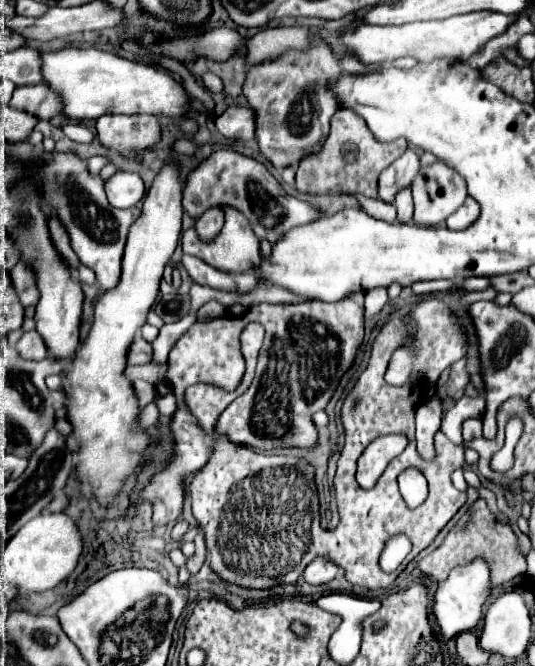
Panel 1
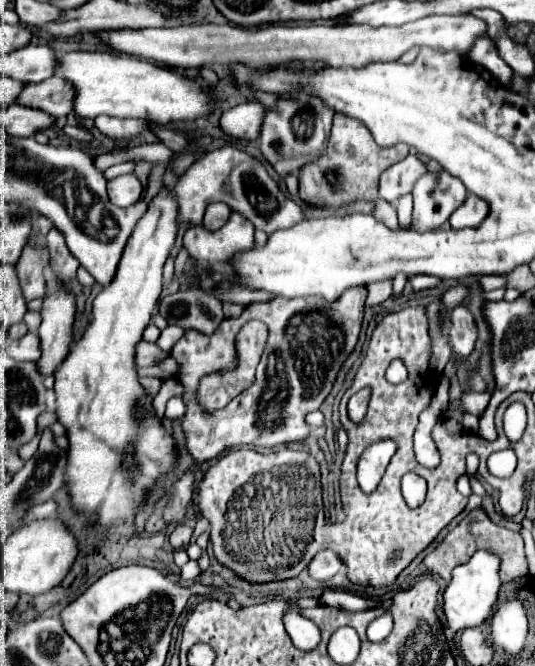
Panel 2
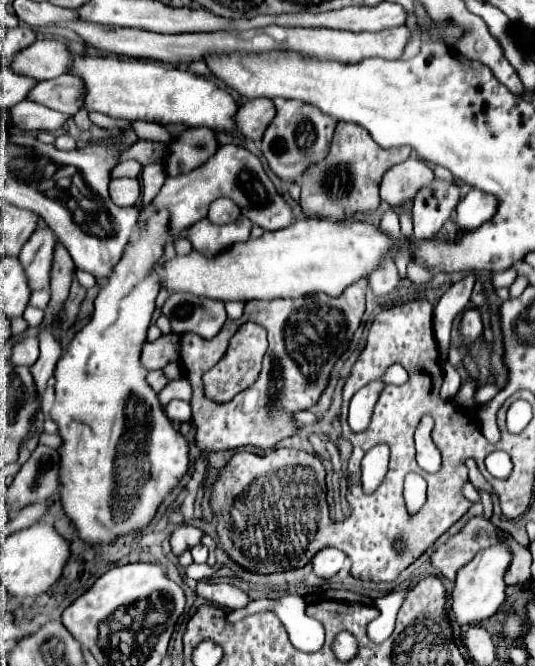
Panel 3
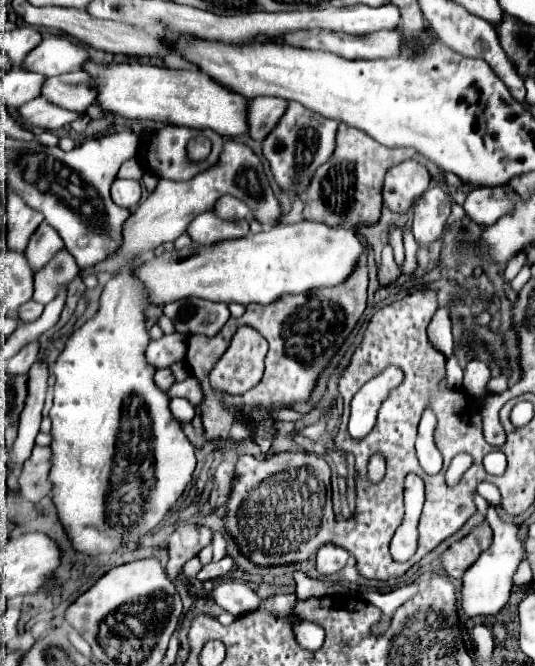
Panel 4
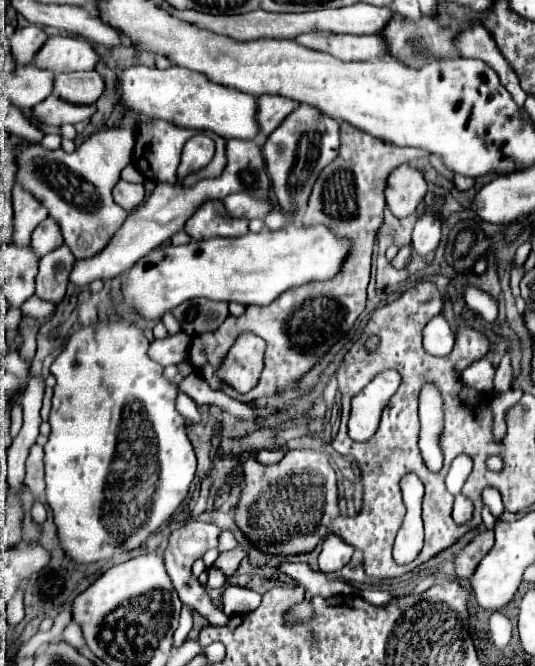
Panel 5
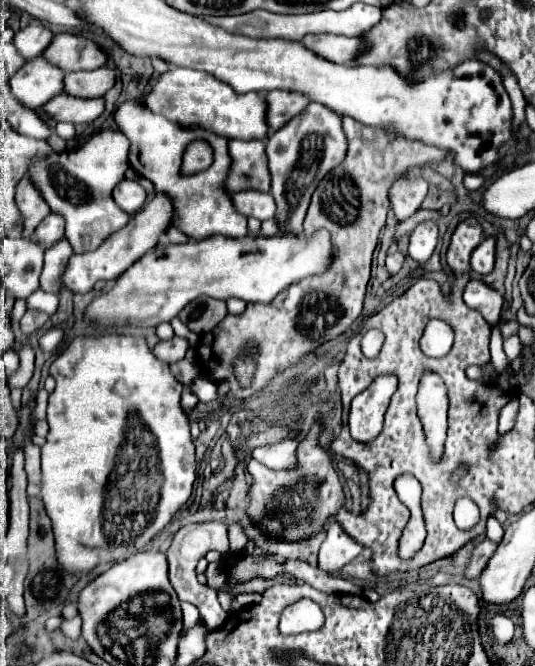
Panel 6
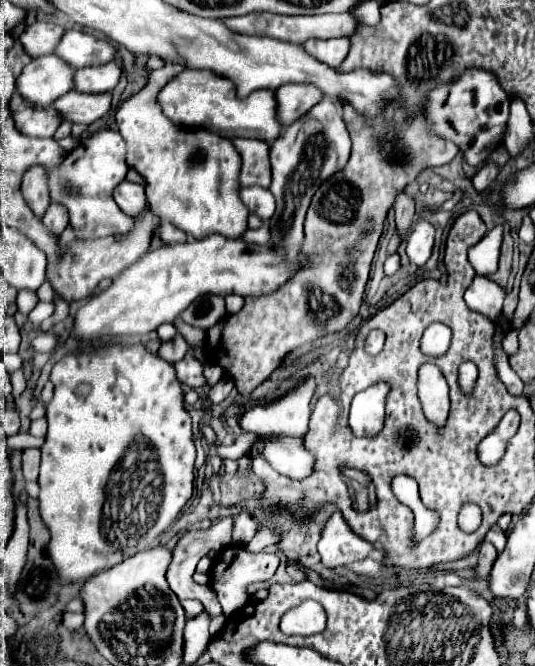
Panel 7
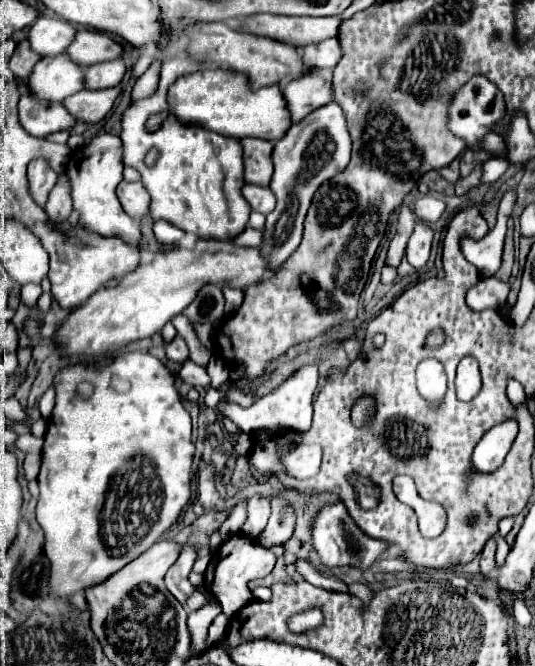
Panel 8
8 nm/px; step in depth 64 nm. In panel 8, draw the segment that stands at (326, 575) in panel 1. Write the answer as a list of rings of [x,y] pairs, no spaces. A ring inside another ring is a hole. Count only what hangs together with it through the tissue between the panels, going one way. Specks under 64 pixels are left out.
[[[342,502],[326,504],[316,512],[314,522],[312,522],[312,544],[324,566],[352,566],[358,570],[368,570],[374,562],[378,562],[378,558],[390,546],[384,540],[376,540],[376,538],[370,538],[368,534],[364,534],[356,526],[356,522],[350,518],[350,514]]]

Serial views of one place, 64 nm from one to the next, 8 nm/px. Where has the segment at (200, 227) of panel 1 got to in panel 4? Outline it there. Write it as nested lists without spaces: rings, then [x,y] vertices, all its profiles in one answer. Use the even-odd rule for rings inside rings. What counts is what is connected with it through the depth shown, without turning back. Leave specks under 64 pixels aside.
[[[234,196],[220,198],[220,202],[216,202],[214,206],[214,212],[226,220],[242,220],[252,216],[252,210],[240,198],[234,198]]]

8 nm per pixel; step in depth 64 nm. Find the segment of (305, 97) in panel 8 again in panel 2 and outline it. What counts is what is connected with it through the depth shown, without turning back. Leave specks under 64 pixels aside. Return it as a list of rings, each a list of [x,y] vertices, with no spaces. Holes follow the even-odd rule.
[[[250,100],[226,110],[220,116],[220,126],[226,134],[234,138],[256,140],[260,136],[260,128],[266,114],[268,110],[264,108],[264,104],[260,104],[258,100]]]

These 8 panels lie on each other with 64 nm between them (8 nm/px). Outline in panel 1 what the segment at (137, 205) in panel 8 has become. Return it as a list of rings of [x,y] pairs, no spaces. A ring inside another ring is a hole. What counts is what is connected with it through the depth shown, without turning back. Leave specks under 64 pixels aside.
[[[118,172],[104,184],[108,202],[116,208],[132,208],[144,196],[144,182],[138,174]]]

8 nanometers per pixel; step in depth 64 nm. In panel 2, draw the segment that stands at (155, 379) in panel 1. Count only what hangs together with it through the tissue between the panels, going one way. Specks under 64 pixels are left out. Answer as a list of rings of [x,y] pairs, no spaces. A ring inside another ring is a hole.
[[[168,357],[164,362],[152,367],[138,369],[140,376],[156,376],[162,379],[174,378],[177,373],[177,363],[172,357]]]

